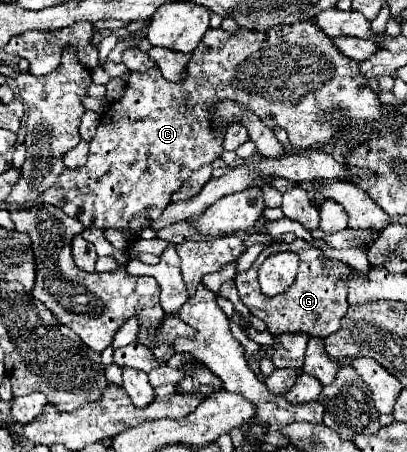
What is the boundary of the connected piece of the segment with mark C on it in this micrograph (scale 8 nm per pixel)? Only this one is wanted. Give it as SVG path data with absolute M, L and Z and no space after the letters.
M314 19L292 25L276 25L266 31L240 27L234 33L228 33L224 29L208 29L198 43L198 49L194 49L182 81L166 81L158 67L144 73L134 71L130 75L124 95L110 103L100 117L96 135L90 141L86 165L80 169L66 169L62 177L44 191L42 199L48 205L60 207L66 215L78 217L86 229L112 227L138 237L150 221L156 221L162 215L172 193L182 187L190 173L210 165L222 155L226 129L234 121L218 115L218 103L234 101L258 115L266 127L282 127L288 133L290 143L298 149L322 149L340 131L364 129L370 123L384 119L380 95L370 89L368 81L370 79L366 79L360 71L360 63L342 57L332 39L318 29Z

